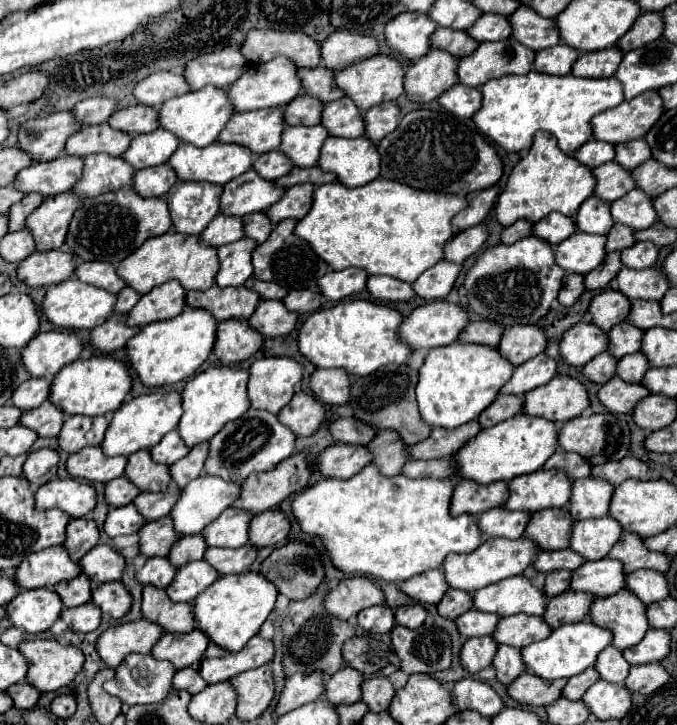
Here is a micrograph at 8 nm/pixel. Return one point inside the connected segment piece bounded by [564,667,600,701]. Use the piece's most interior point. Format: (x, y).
(577, 686)

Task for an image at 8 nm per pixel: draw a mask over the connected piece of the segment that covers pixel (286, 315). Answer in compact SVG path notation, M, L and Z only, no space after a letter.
M262 301L248 321L264 337L280 337L296 327L298 315L288 311L282 301Z

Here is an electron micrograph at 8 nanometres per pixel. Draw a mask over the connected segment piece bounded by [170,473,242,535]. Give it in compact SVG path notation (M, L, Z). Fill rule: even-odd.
M208 473L200 475L182 489L170 513L176 531L180 535L200 533L218 519L224 509L234 505L236 497L240 497L240 489L242 485L228 485L228 481L220 481L220 477L208 477Z

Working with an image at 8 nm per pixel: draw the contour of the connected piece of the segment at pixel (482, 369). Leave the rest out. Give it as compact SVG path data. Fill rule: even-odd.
M458 341L434 347L424 359L416 387L420 415L428 425L446 429L478 419L478 415L496 399L498 391L510 381L512 373L514 365L496 347Z

